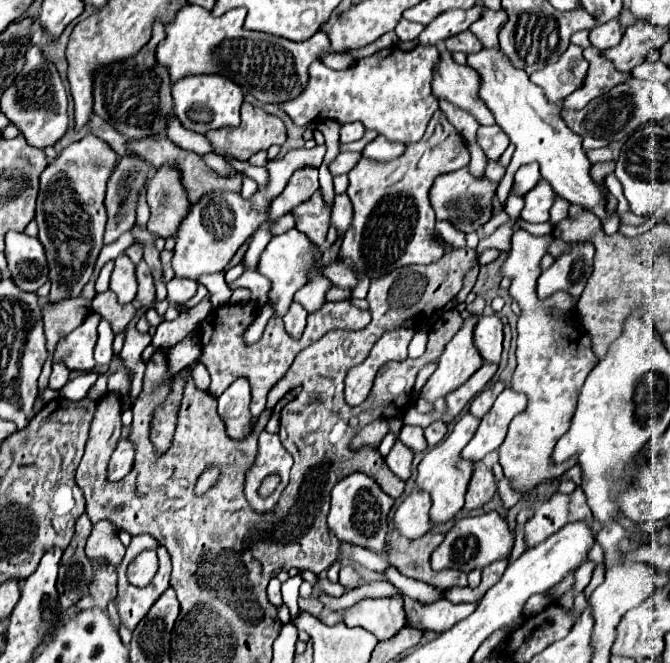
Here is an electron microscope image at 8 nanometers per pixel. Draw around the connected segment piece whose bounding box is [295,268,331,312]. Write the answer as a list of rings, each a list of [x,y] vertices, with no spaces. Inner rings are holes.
[[[323,268],[315,270],[311,282],[295,292],[295,300],[303,304],[307,312],[315,312],[315,308],[321,308],[321,304],[325,302],[325,292],[327,288],[331,288],[331,282],[325,276],[321,276],[321,270]]]

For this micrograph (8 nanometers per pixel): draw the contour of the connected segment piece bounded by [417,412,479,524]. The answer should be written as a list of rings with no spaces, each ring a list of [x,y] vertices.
[[[467,412],[463,418],[457,420],[457,424],[453,426],[451,434],[447,434],[445,440],[439,446],[435,446],[433,450],[429,450],[425,454],[425,458],[421,460],[421,464],[417,468],[419,470],[417,472],[417,486],[431,494],[431,500],[433,500],[431,520],[435,524],[451,520],[463,508],[463,504],[465,504],[465,492],[467,492],[467,486],[469,486],[469,480],[471,480],[471,474],[473,474],[473,462],[463,460],[459,456],[459,452],[473,438],[477,426],[479,426],[479,418],[475,418],[473,414]]]

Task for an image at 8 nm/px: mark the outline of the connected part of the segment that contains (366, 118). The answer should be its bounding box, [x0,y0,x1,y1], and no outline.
[279,44,439,144]

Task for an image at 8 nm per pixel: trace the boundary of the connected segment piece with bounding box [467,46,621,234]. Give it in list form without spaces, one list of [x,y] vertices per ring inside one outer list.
[[[499,46],[483,48],[477,54],[469,54],[467,66],[477,70],[477,74],[481,78],[479,98],[493,112],[501,130],[515,144],[515,154],[511,158],[511,164],[507,166],[507,172],[501,178],[499,188],[497,188],[497,198],[501,202],[501,208],[505,208],[505,204],[507,204],[509,182],[513,180],[513,174],[519,170],[519,166],[529,164],[529,162],[539,162],[541,176],[543,176],[543,180],[549,182],[549,186],[553,188],[555,194],[563,196],[571,204],[583,206],[587,212],[595,214],[601,220],[605,234],[615,234],[621,226],[621,220],[617,214],[609,216],[603,190],[589,176],[591,162],[581,146],[579,136],[569,132],[569,128],[563,124],[563,120],[559,120],[561,104],[547,102],[543,90],[539,90],[535,84],[531,84],[525,70],[515,68],[511,64],[511,60],[505,54],[501,54]]]

